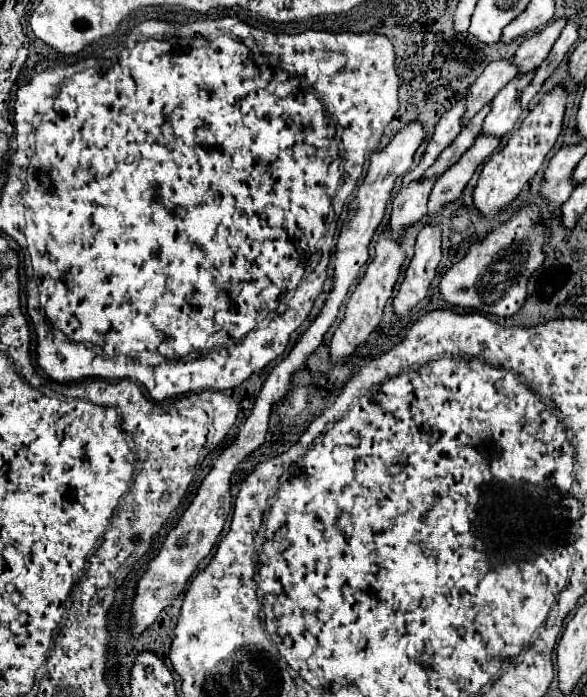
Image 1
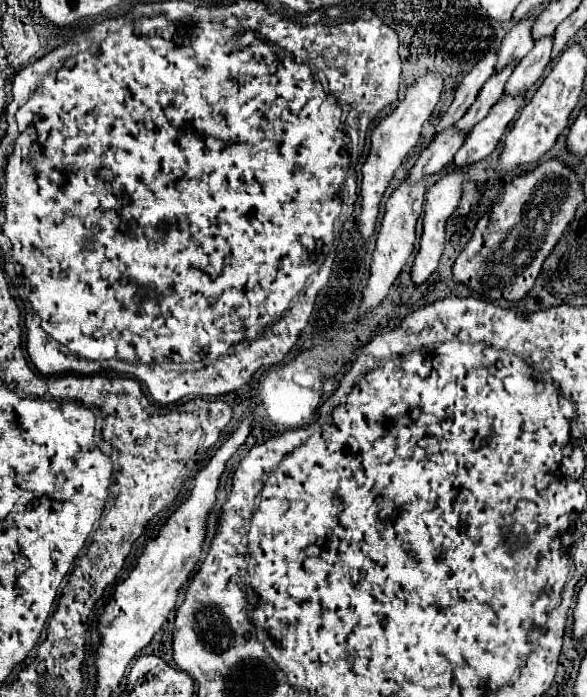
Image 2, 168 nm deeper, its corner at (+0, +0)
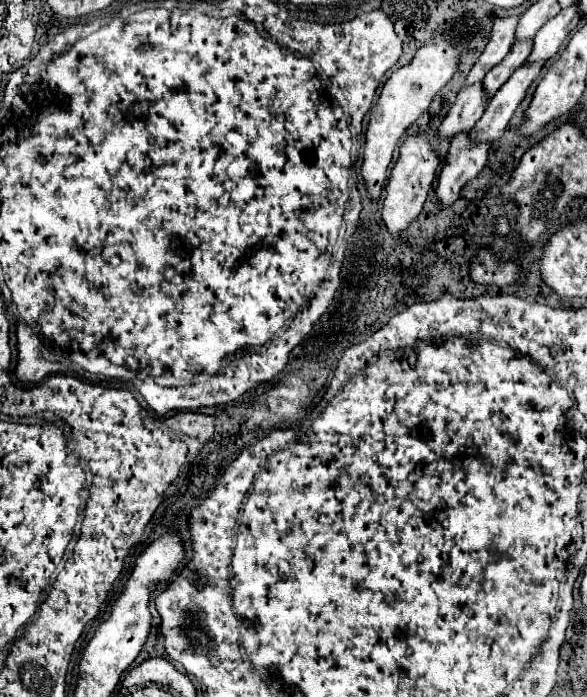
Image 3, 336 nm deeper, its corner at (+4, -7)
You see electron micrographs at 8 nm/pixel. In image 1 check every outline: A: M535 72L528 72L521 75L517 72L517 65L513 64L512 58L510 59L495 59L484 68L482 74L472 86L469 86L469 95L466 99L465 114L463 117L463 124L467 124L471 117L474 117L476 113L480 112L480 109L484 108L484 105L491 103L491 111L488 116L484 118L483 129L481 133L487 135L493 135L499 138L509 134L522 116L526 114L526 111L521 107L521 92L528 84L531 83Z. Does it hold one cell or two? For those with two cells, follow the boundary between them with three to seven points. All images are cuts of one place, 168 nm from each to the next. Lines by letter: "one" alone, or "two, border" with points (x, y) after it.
A: two, border (517, 72), (491, 99), (491, 102)

